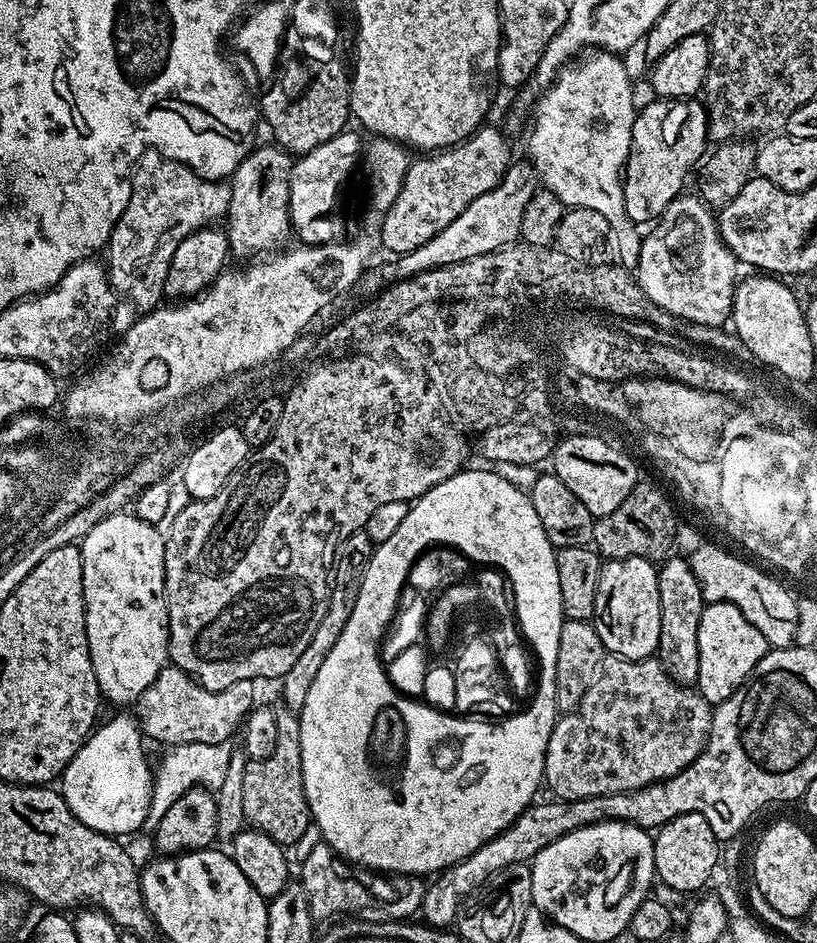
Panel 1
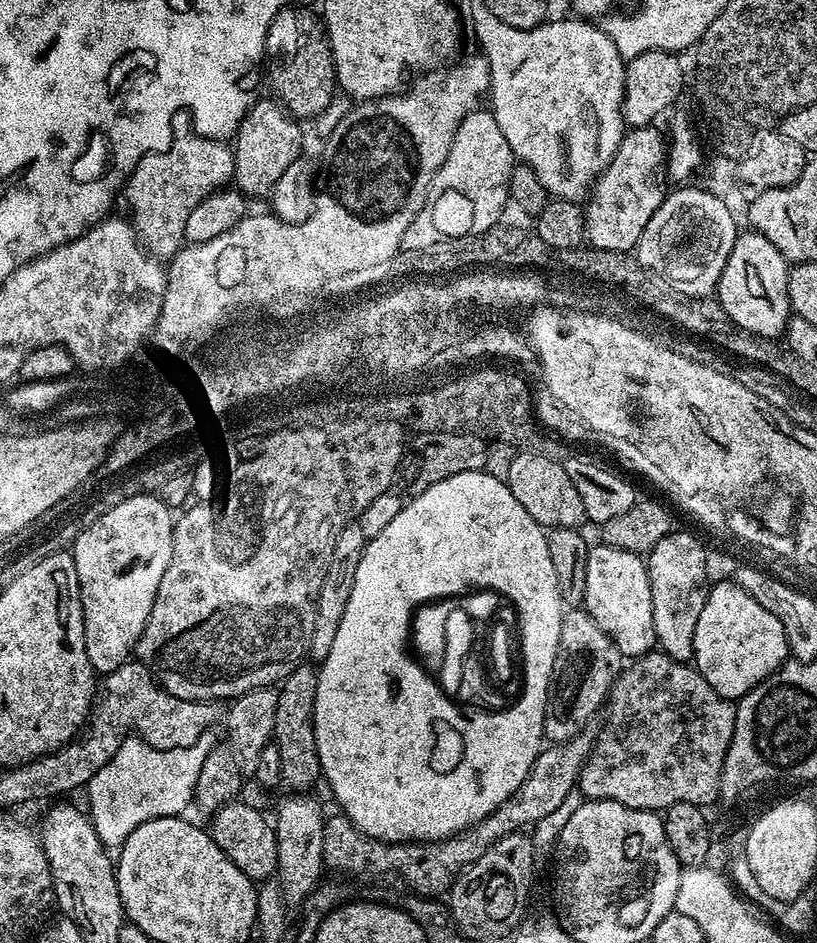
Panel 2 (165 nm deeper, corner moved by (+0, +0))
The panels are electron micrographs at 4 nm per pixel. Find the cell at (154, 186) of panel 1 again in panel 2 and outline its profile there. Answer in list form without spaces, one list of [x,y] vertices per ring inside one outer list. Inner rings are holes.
[[[187,135],[173,139],[164,152],[151,152],[141,158],[122,189],[132,207],[132,229],[138,233],[144,251],[164,262],[171,261],[185,243],[186,221],[194,206],[211,192],[231,185],[236,175],[236,153],[225,141]]]

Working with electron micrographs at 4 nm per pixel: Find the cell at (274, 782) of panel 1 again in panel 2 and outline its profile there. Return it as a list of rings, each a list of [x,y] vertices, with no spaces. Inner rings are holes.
[[[301,662],[284,677],[278,688],[278,702],[274,714],[274,745],[281,755],[280,779],[288,790],[308,790],[317,779],[321,779],[320,759],[316,749],[314,730],[314,702],[316,701],[317,669],[311,663]]]

